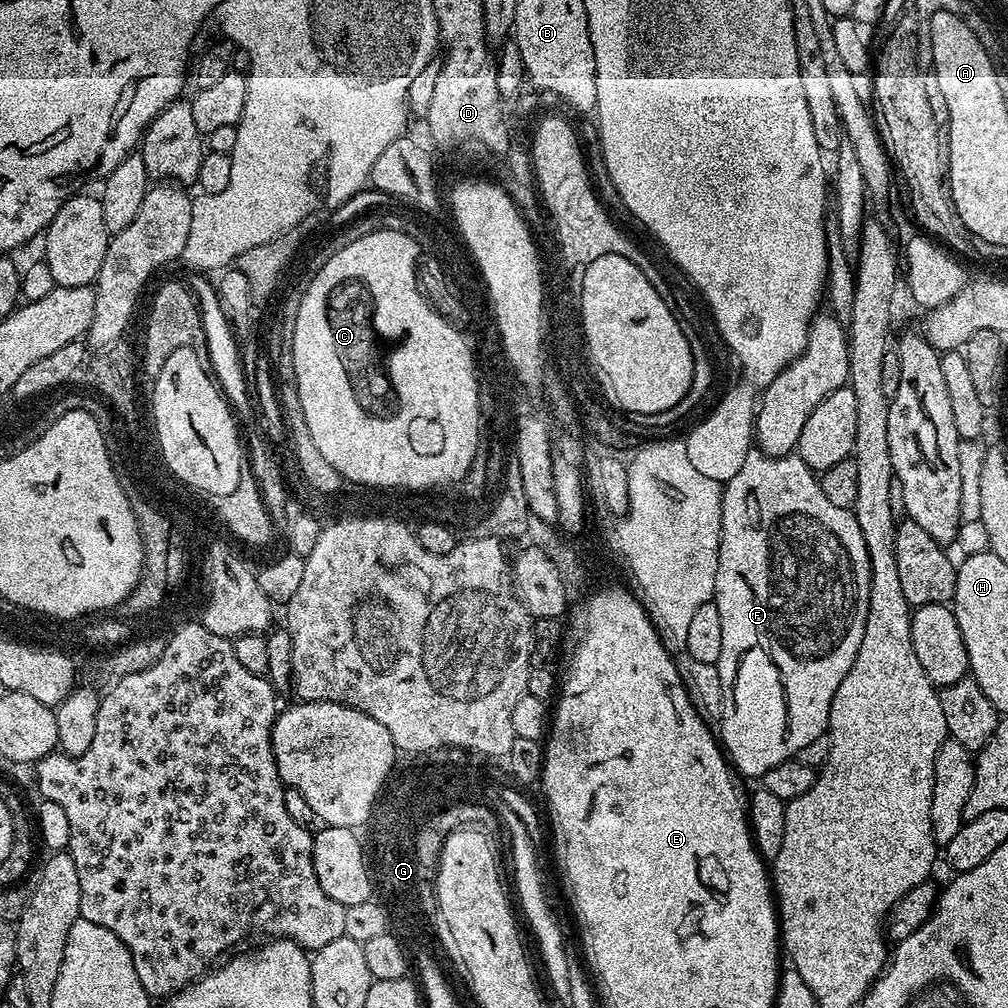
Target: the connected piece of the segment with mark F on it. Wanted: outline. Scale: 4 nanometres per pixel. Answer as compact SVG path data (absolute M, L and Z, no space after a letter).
M752 450L752 453L745 455L741 459L738 466L738 474L734 474L734 478L730 478L723 485L724 497L722 498L722 518L720 519L720 549L718 550L718 570L716 571L716 594L714 603L718 606L718 614L722 621L722 654L715 664L718 670L718 678L722 678L722 698L724 705L722 706L722 714L718 727L718 740L722 745L723 751L726 753L727 759L730 761L731 767L737 773L741 772L744 776L756 776L763 778L766 770L770 770L770 766L778 766L778 762L786 762L795 758L802 746L807 746L814 738L818 738L826 732L828 726L828 715L830 714L830 702L834 702L834 690L838 690L838 682L842 682L842 678L846 678L846 670L850 670L850 666L854 666L854 658L858 654L858 646L862 646L862 630L866 630L866 614L868 613L868 599L870 598L870 558L866 550L866 542L862 538L862 530L858 530L858 522L856 521L855 511L851 508L843 508L842 506L833 506L826 494L822 494L822 486L818 479L817 473L806 466L806 462L802 462L802 458L795 454L786 456L768 456L765 452Z

